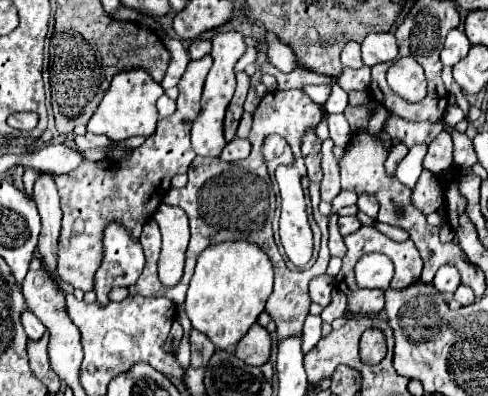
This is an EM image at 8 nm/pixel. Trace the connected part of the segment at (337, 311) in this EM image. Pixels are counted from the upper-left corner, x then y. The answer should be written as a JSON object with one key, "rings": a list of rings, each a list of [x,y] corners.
{"rings":[[[340,292],[332,294],[332,304],[326,306],[321,313],[323,322],[331,324],[333,320],[344,316],[347,312],[347,298]]]}

